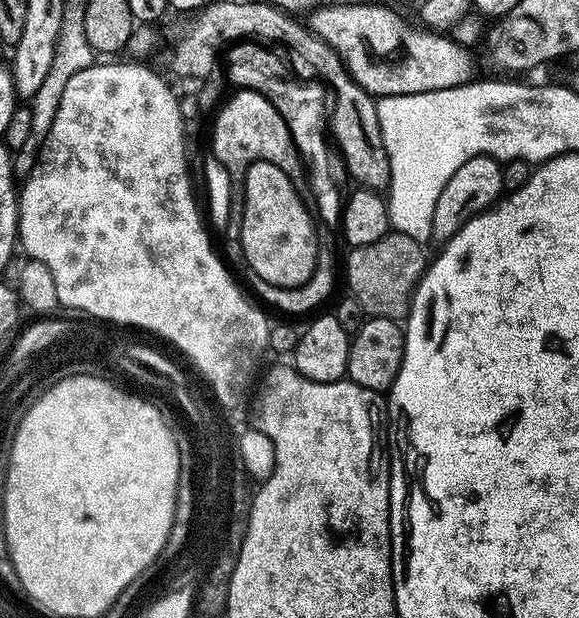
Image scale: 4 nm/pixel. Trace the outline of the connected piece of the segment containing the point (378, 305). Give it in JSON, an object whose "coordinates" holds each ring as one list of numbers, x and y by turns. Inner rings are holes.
{"coordinates":[[392,230,373,245,352,247,347,255,347,287,350,298,356,299,361,309,376,319,402,320,411,309,415,286,428,266,428,256,423,256,424,244]]}

